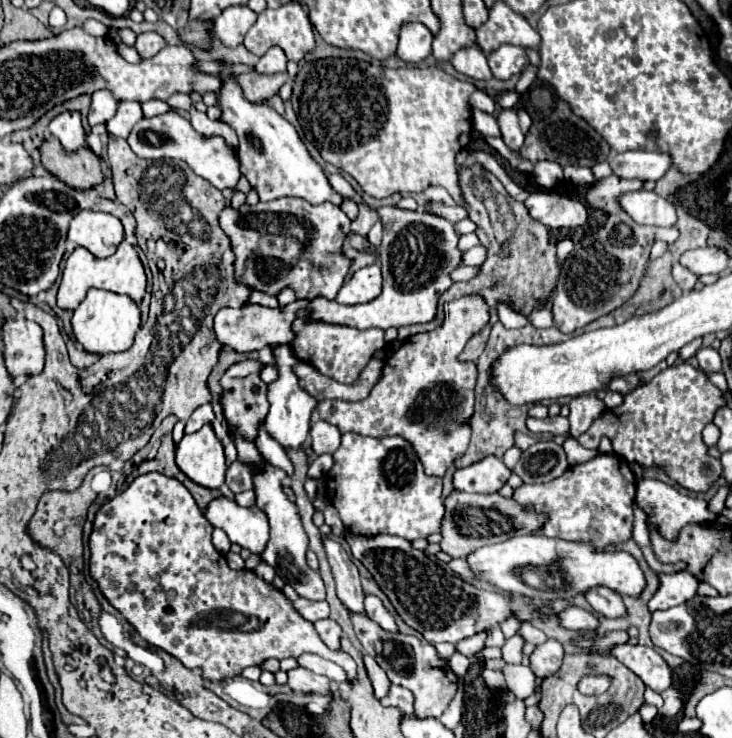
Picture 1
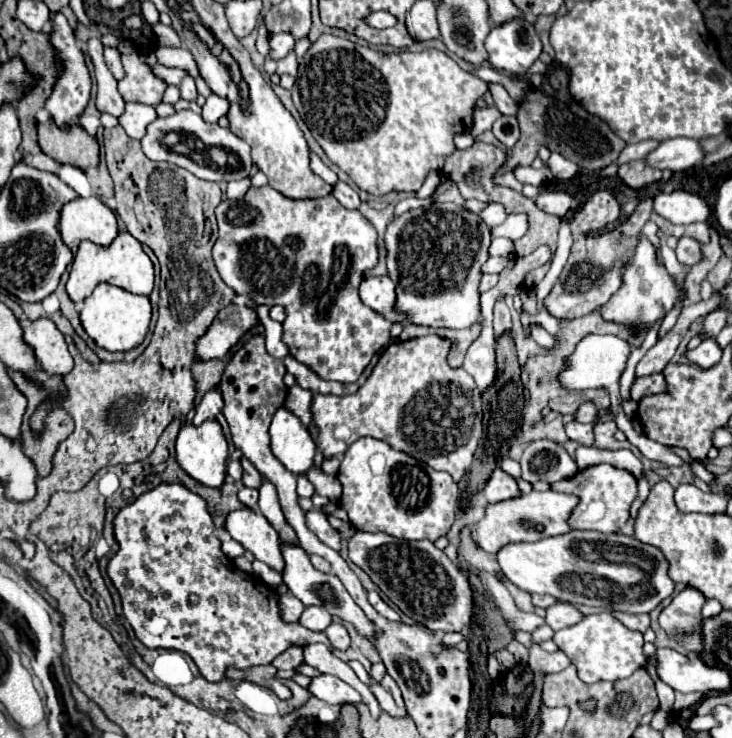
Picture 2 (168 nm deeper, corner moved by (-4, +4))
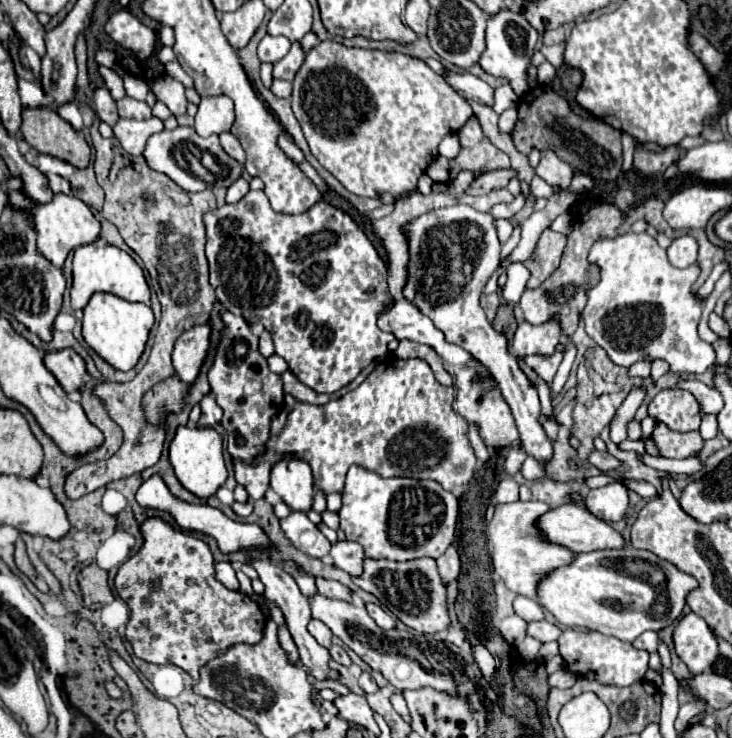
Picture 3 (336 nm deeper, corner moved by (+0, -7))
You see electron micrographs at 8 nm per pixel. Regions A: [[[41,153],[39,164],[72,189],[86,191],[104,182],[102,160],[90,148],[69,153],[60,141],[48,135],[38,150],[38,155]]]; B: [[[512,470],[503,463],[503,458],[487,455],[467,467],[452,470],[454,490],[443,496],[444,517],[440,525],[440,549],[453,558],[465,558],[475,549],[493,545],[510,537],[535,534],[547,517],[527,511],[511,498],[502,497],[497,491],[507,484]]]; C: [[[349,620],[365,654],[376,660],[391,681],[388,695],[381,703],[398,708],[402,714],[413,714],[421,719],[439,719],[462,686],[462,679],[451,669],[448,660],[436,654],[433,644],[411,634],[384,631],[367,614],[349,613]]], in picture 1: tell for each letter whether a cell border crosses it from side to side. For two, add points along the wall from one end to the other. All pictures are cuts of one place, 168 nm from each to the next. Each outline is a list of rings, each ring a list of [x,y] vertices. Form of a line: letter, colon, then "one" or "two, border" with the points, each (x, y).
A: one
B: two, border (454, 489), (457, 488), (460, 491), (466, 492), (496, 492)
C: two, border (391, 684), (399, 684), (412, 694), (413, 713)

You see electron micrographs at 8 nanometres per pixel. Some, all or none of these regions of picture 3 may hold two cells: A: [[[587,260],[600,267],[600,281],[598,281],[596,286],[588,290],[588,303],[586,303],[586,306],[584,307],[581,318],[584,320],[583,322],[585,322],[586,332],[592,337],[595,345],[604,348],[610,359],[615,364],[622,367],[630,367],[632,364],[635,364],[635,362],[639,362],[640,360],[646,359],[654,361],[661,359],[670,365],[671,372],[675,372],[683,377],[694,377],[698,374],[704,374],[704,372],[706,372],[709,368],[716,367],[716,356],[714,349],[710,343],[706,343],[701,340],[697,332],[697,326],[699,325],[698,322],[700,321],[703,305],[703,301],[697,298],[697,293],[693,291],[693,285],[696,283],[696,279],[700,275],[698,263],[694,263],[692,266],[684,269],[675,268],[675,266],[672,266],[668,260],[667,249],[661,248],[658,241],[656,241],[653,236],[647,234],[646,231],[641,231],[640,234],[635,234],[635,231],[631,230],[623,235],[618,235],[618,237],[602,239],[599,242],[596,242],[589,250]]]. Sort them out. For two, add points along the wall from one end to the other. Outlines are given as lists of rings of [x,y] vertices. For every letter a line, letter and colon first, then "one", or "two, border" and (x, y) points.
A: one

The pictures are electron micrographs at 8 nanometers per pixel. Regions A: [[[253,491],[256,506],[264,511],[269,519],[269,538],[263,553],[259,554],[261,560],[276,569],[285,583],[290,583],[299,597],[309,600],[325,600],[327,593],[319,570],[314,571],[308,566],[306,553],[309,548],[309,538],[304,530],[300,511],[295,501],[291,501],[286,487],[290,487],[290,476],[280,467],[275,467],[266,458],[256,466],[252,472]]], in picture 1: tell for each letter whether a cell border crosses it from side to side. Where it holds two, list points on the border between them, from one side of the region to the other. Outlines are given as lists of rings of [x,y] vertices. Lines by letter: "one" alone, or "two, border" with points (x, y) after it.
A: one

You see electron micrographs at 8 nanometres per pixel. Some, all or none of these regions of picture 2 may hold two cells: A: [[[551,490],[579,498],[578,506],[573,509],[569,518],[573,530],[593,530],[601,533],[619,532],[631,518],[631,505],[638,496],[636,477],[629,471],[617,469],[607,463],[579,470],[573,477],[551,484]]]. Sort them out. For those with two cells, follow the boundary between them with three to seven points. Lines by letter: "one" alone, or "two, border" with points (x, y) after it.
A: one

